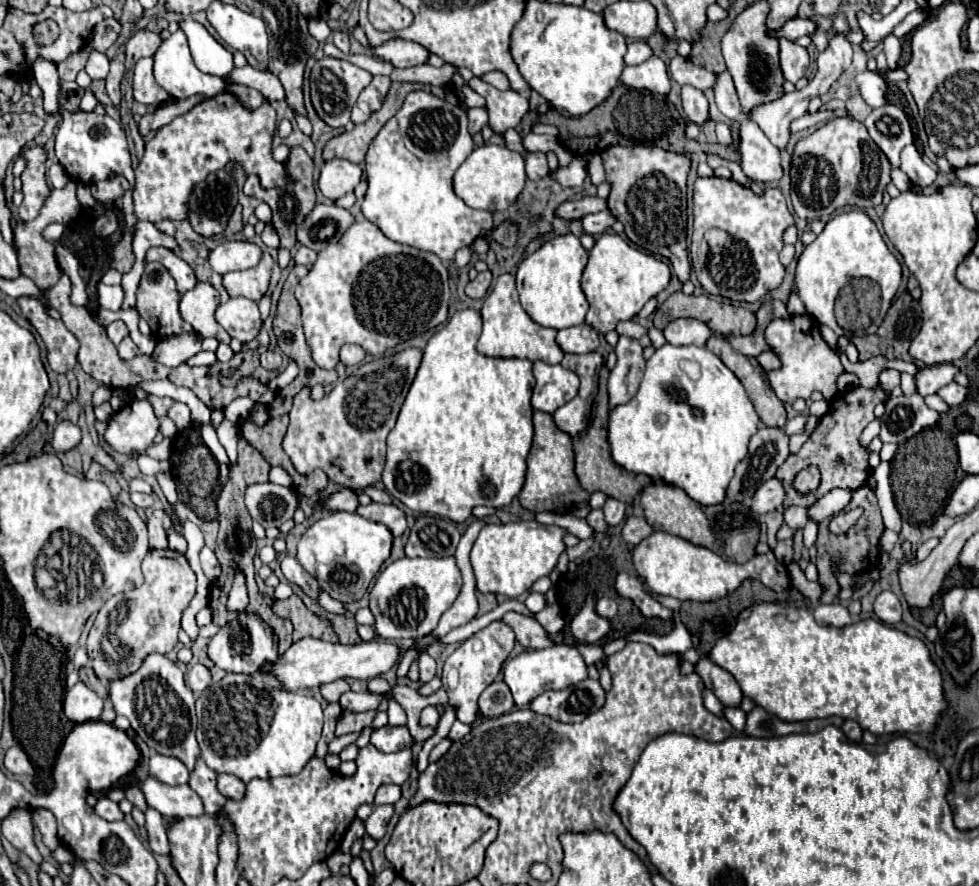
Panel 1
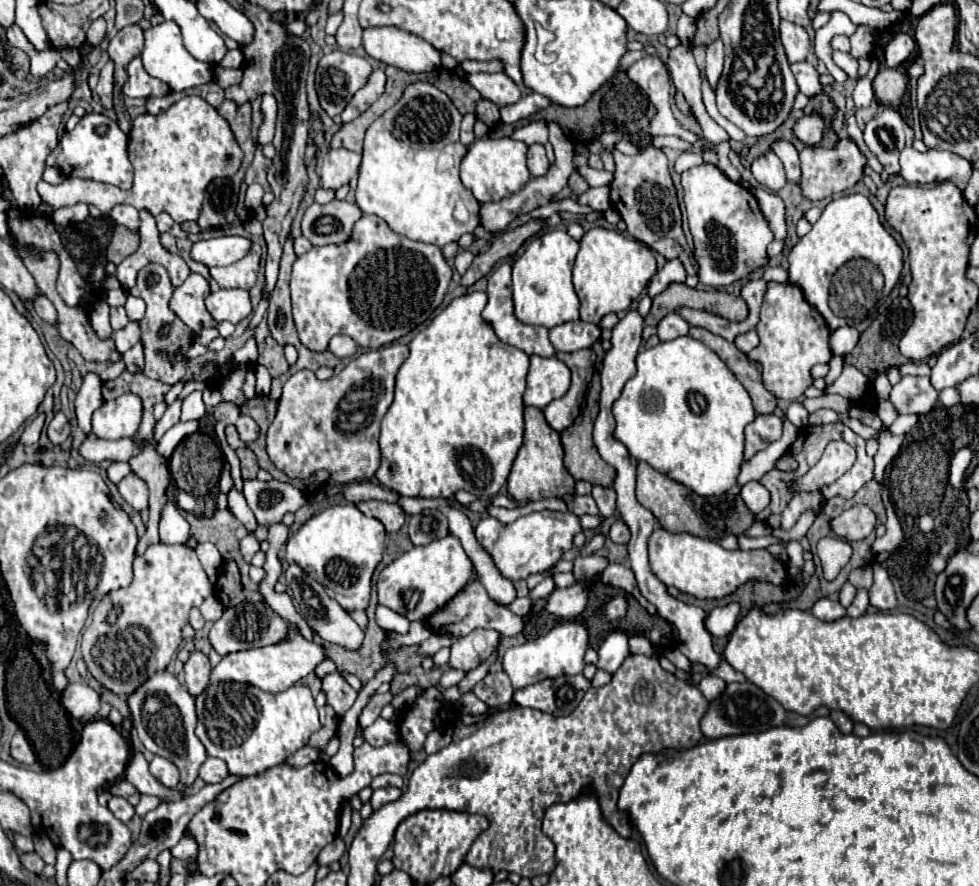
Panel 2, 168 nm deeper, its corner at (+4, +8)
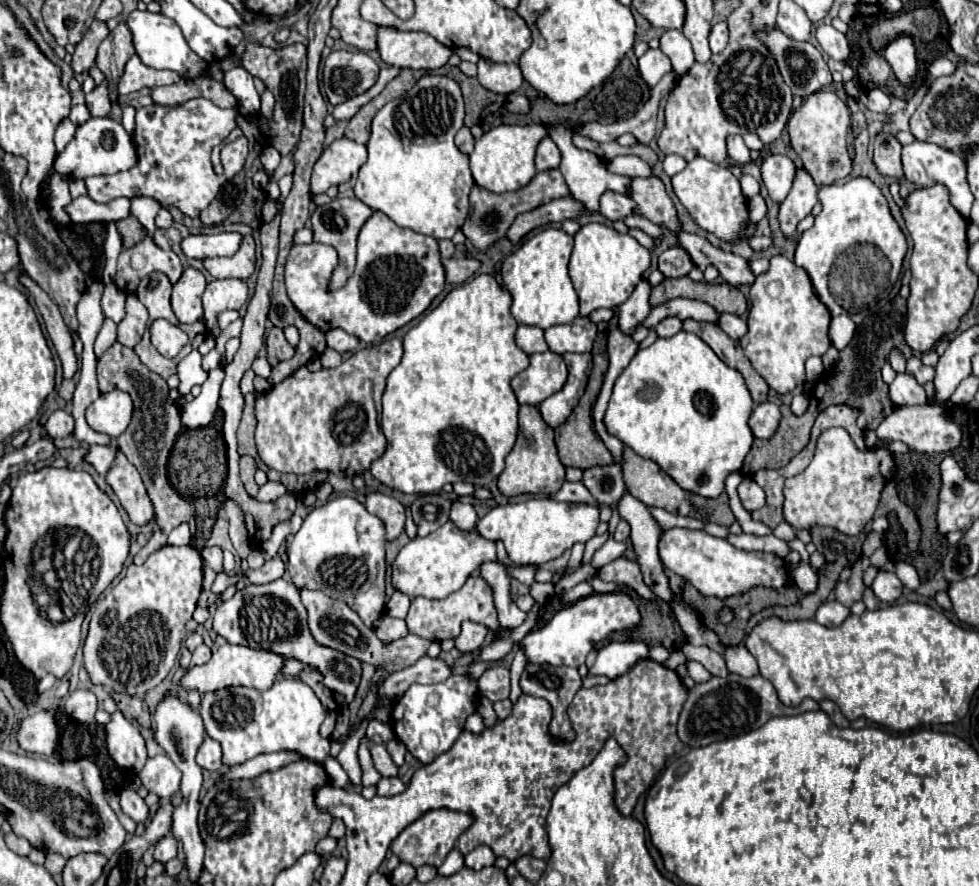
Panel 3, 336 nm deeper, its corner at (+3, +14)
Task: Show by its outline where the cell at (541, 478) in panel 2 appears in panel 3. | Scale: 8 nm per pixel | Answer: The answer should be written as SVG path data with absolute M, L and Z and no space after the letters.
M523 404L519 408L519 436L513 450L505 458L505 470L499 476L499 490L505 496L519 496L519 494L553 496L559 492L563 482L565 482L565 466L557 456L553 428L549 428L543 422L537 406Z

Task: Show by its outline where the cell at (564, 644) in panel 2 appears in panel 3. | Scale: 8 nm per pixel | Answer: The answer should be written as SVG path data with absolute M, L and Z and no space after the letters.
M609 592L609 594L591 594L587 598L581 598L565 608L561 608L553 620L535 630L529 632L521 642L519 648L523 650L529 664L553 664L553 666L581 666L585 664L587 654L591 648L605 640L609 632L635 628L639 624L639 610L637 604L629 594L623 592Z

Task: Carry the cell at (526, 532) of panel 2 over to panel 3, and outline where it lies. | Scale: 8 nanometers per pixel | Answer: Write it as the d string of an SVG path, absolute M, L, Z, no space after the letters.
M531 498L521 504L505 504L493 508L477 522L477 532L487 540L501 540L509 560L517 566L541 566L559 558L577 542L587 542L595 536L599 524L599 508L585 504L567 504L553 498Z

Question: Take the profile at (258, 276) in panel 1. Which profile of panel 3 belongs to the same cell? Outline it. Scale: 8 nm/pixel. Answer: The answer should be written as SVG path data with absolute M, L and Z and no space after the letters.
M251 234L243 236L243 244L235 256L207 258L207 260L203 260L203 264L205 264L207 272L217 280L225 280L225 278L247 280L255 270L255 240L253 240L253 236Z

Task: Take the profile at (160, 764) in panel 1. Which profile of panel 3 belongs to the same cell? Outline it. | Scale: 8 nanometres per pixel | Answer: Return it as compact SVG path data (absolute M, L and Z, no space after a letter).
M159 754L147 760L145 768L139 772L139 778L149 792L157 794L159 798L171 798L179 790L181 772L169 756Z

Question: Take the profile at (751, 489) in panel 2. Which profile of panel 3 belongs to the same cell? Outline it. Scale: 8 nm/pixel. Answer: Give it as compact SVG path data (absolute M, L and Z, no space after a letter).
M743 478L741 486L739 486L739 498L741 498L743 506L749 512L753 512L765 504L765 490L753 478Z

